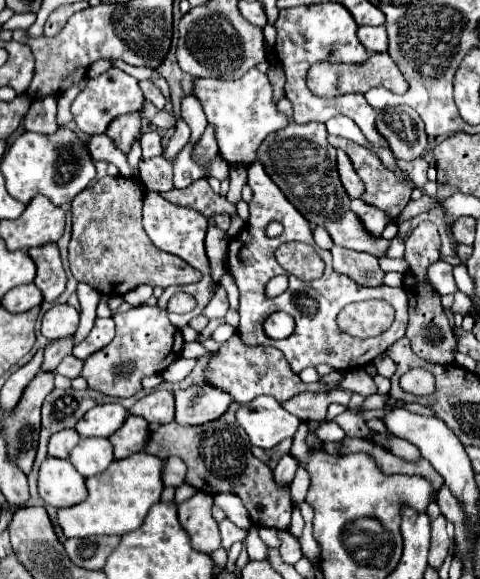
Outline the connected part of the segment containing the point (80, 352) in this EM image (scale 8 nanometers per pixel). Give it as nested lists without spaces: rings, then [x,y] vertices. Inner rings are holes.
[[[95,319],[95,325],[91,329],[91,333],[73,349],[73,355],[77,359],[87,359],[89,355],[93,355],[95,351],[103,349],[105,345],[109,345],[115,337],[115,323],[113,319]]]

